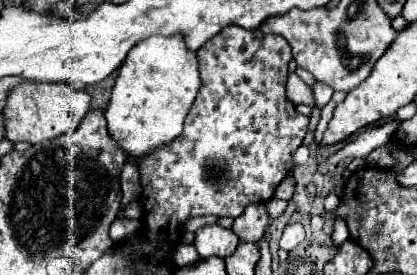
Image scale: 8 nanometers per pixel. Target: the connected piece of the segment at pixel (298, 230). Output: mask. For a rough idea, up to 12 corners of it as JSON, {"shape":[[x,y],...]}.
{"shape":[[288,224],[280,238],[282,250],[292,250],[304,240],[302,224]]}

